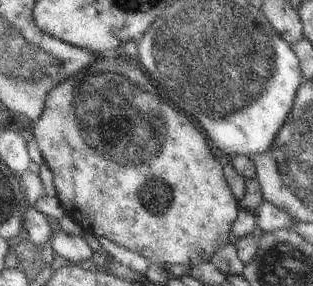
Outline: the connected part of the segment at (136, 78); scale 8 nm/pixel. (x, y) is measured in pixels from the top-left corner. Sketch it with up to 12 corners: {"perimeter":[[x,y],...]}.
{"perimeter":[[119,53],[33,136],[66,214],[153,264],[227,246],[209,138]]}

